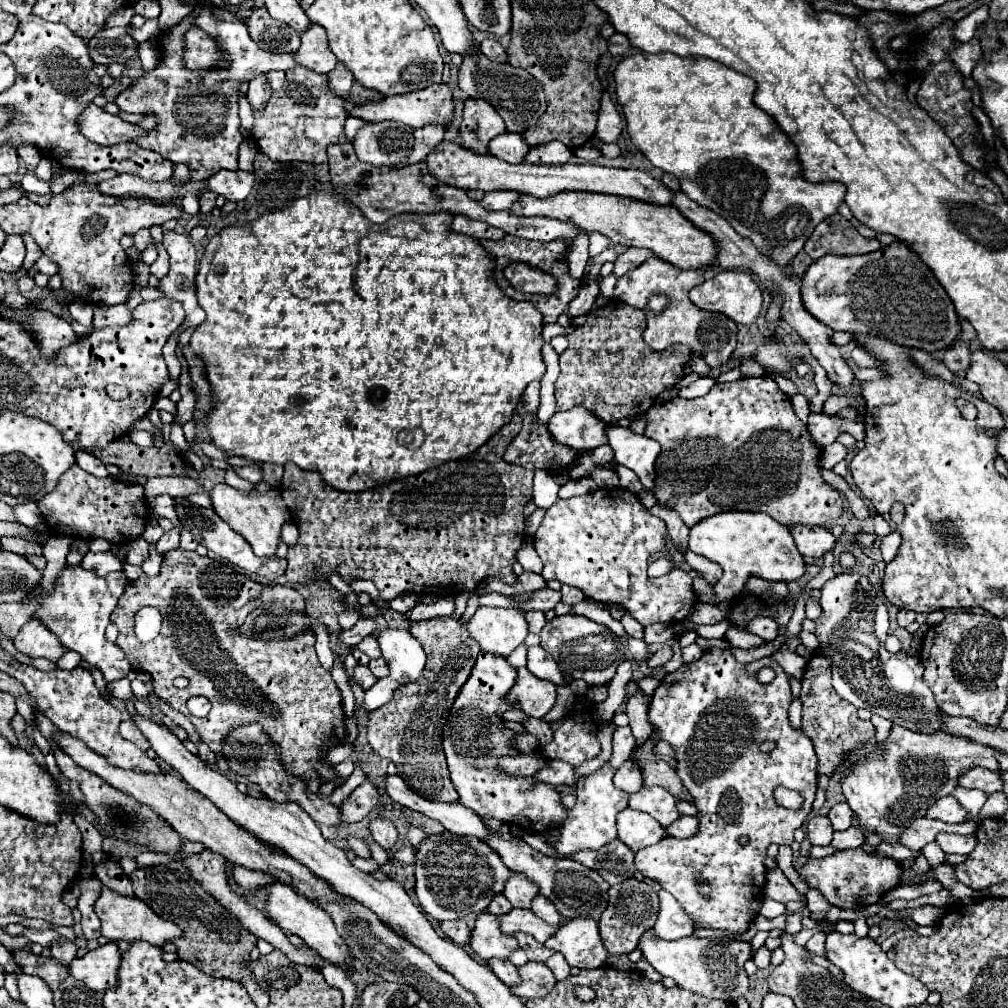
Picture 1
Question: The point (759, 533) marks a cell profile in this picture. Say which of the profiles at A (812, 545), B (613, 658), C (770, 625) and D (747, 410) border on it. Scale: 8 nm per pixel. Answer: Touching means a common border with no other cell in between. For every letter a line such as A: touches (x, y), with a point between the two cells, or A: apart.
A: touches (795, 543)
B: apart
C: apart
D: touches (743, 510)

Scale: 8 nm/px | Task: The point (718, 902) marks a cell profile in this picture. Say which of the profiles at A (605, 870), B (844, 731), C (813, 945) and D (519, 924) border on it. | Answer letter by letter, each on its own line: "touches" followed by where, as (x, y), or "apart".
A: touches (634, 863)
B: touches (813, 748)
C: apart
D: apart

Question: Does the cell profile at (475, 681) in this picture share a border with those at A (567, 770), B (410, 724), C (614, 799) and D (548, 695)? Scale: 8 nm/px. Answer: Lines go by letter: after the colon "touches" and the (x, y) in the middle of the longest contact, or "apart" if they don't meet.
A: touches (544, 781)
B: touches (443, 727)
C: touches (565, 819)
D: touches (511, 691)

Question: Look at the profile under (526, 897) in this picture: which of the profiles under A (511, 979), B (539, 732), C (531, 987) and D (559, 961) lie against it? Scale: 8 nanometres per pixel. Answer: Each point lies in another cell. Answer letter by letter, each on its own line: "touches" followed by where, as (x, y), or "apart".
A: apart
B: apart
C: apart
D: apart

